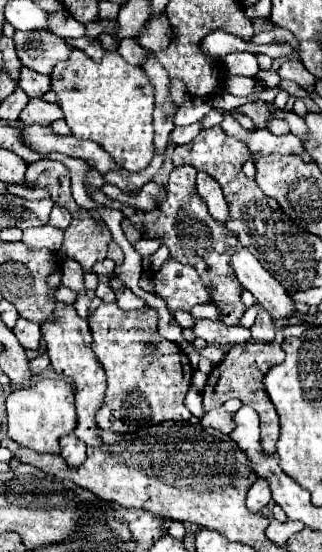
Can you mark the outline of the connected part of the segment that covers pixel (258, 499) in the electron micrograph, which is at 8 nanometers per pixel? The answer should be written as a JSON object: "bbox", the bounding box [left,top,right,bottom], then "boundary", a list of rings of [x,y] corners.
{"bbox":[247,481,271,513],"boundary":[[[255,481],[247,493],[247,509],[251,513],[259,513],[269,503],[269,497],[271,493],[269,493],[267,481]]]}

